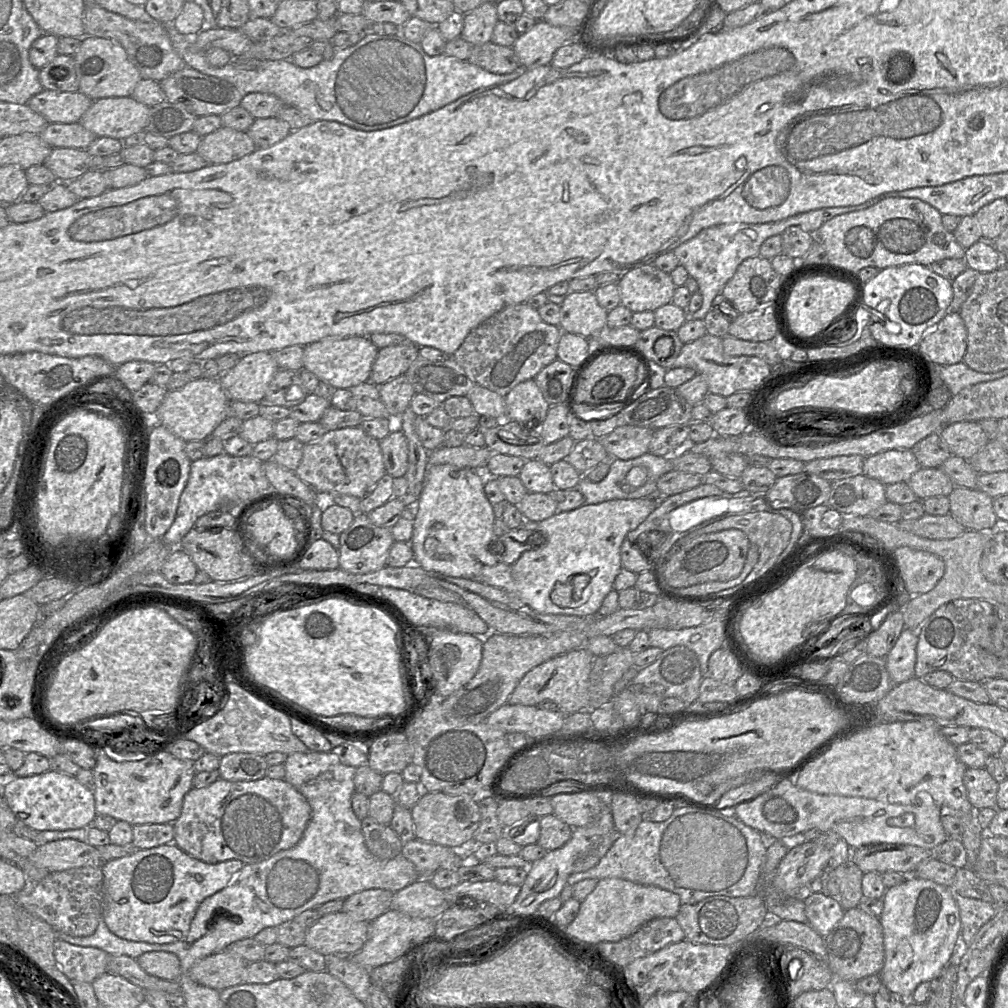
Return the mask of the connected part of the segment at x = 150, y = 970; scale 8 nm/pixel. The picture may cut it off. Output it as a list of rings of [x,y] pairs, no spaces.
[[[146,952],[137,958],[137,963],[147,974],[159,979],[178,981],[182,975],[179,958],[170,952]]]

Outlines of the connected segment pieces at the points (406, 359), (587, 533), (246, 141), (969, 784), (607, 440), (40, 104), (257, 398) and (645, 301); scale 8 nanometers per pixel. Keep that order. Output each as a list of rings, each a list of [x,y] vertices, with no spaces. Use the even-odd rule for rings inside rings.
[[[415,344],[381,348],[373,363],[369,381],[377,386],[403,375],[419,356]]]
[[[616,499],[599,504],[584,504],[581,507],[567,511],[557,512],[550,518],[540,522],[524,521],[525,529],[540,531],[545,537],[545,544],[535,550],[522,553],[520,558],[511,565],[511,575],[515,584],[515,595],[531,609],[541,614],[566,615],[588,617],[596,615],[606,595],[612,590],[614,580],[619,574],[621,566],[620,547],[630,531],[635,530],[659,505],[659,499]],[[572,581],[589,592],[589,599],[582,605],[574,608],[561,608],[556,606],[550,594],[556,583]]]
[[[221,127],[216,131],[202,136],[197,150],[208,165],[229,163],[238,160],[257,149],[246,131]]]
[[[967,768],[963,783],[968,800],[975,810],[996,807],[999,783],[985,768]]]
[[[623,425],[597,439],[610,458],[628,460],[649,452],[653,431],[646,427]]]
[[[43,90],[31,97],[27,105],[41,114],[48,123],[76,123],[90,108],[93,100],[85,94]]]
[[[268,351],[248,354],[219,379],[230,401],[264,402],[278,365]]]
[[[653,264],[632,268],[617,283],[621,304],[632,312],[651,311],[671,303],[675,291],[670,274]]]

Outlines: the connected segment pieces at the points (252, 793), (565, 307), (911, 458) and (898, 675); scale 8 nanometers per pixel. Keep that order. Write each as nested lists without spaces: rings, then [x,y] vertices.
[[[263,777],[255,781],[227,781],[221,778],[204,788],[192,788],[184,797],[182,812],[174,825],[174,844],[190,856],[208,864],[239,860],[255,864],[294,847],[311,818],[307,799],[285,779]]]
[[[594,291],[568,292],[560,305],[559,327],[562,332],[592,339],[607,326],[607,313],[608,311],[598,303]]]
[[[888,450],[866,457],[862,474],[889,485],[907,482],[920,468],[912,450]]]
[[[904,628],[885,657],[886,670],[894,685],[914,677],[917,642],[917,630]]]

